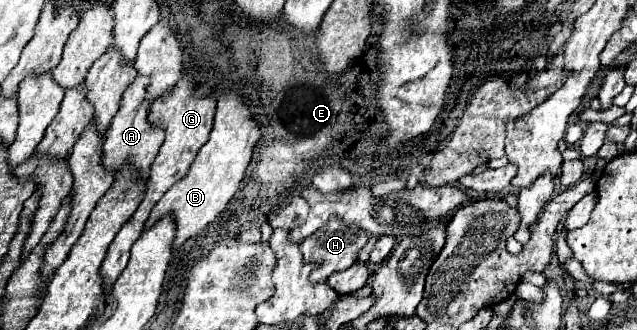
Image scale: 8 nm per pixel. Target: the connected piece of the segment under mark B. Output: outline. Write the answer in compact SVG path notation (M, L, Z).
M224 91L218 97L218 109L216 109L216 119L214 119L214 129L210 133L210 139L202 145L198 151L190 171L186 173L184 179L180 179L176 185L172 185L164 197L158 201L158 205L152 209L146 229L150 229L160 217L166 213L172 213L176 219L176 239L174 239L174 249L178 249L186 239L194 237L200 233L208 223L212 223L228 205L228 201L234 197L238 191L244 171L252 159L254 151L254 127L258 123L254 121L252 113L248 111L248 105L242 101L240 93L236 91Z

